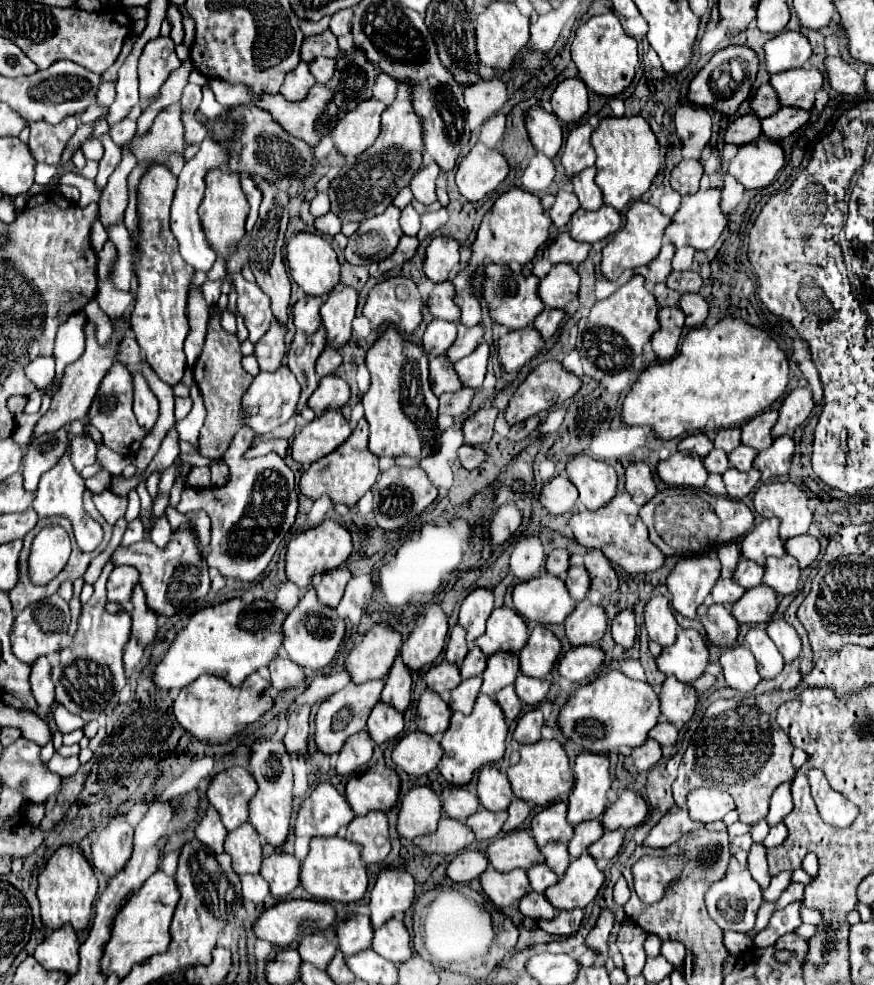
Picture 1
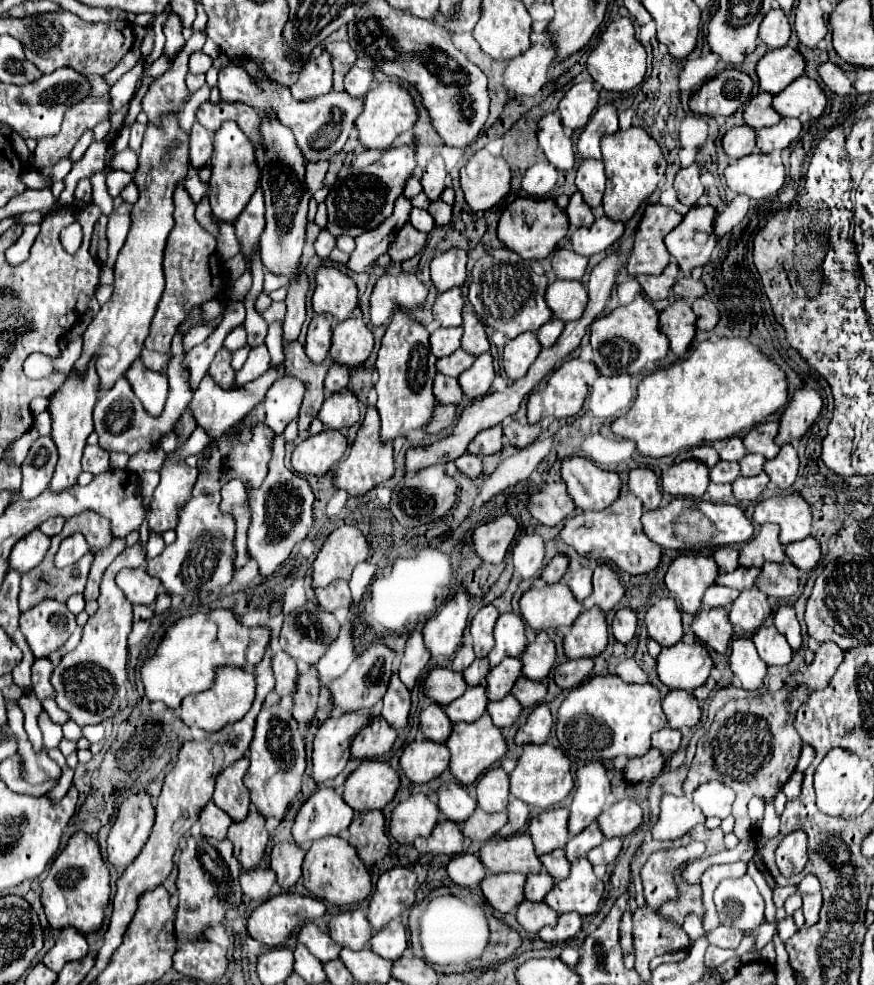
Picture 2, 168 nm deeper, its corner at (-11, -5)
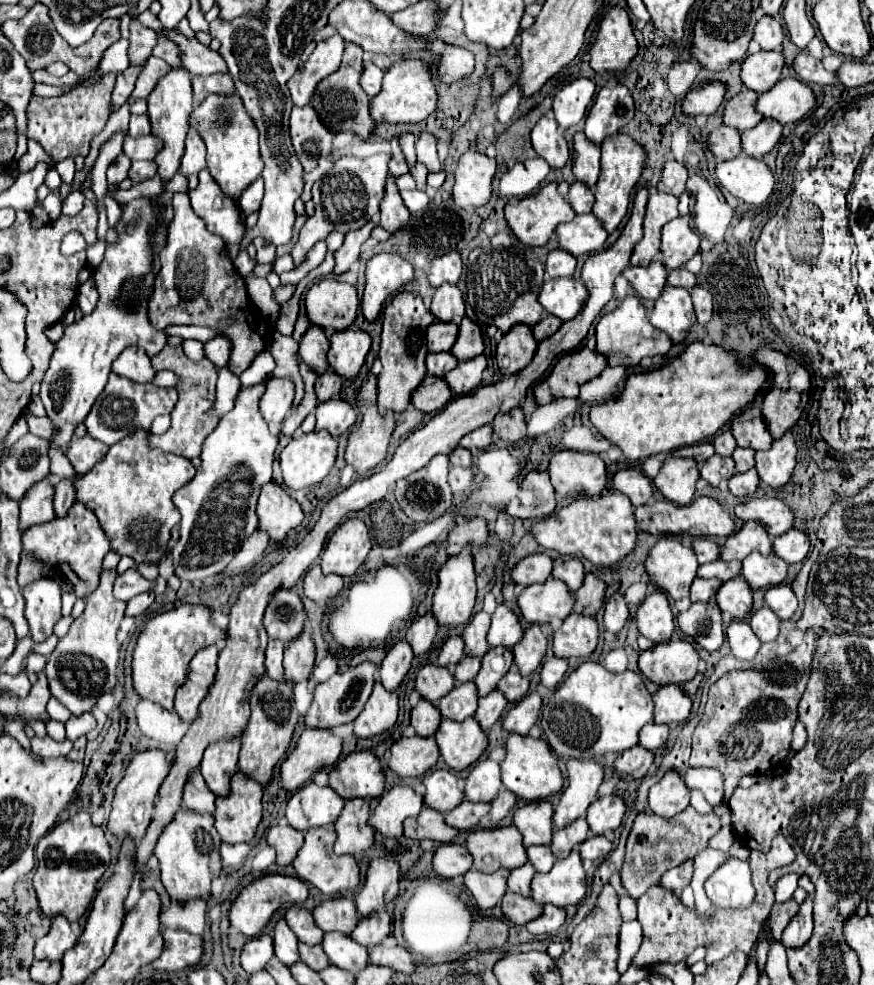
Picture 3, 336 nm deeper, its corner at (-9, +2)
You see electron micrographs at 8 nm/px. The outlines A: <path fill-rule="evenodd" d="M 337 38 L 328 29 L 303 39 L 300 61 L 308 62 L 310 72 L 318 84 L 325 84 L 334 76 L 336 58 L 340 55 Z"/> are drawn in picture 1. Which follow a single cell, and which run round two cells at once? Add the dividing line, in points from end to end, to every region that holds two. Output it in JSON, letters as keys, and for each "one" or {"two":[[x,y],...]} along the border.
{"A":{"two":[[335,59],[318,56],[308,62]]}}

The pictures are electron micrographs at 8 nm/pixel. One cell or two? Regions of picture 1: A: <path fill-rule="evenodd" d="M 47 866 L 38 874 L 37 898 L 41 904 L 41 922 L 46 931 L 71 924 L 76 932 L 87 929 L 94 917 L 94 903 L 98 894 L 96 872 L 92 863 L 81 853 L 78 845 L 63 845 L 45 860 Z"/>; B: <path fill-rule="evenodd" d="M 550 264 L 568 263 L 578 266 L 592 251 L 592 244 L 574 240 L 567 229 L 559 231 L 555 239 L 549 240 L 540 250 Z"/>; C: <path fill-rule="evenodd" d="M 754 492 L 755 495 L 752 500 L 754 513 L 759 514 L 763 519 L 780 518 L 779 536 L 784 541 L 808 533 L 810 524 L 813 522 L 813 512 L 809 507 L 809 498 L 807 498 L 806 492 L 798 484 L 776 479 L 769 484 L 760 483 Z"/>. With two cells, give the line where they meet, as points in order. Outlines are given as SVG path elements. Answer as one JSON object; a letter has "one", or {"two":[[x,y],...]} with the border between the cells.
{"A":"one","B":"one","C":"one"}

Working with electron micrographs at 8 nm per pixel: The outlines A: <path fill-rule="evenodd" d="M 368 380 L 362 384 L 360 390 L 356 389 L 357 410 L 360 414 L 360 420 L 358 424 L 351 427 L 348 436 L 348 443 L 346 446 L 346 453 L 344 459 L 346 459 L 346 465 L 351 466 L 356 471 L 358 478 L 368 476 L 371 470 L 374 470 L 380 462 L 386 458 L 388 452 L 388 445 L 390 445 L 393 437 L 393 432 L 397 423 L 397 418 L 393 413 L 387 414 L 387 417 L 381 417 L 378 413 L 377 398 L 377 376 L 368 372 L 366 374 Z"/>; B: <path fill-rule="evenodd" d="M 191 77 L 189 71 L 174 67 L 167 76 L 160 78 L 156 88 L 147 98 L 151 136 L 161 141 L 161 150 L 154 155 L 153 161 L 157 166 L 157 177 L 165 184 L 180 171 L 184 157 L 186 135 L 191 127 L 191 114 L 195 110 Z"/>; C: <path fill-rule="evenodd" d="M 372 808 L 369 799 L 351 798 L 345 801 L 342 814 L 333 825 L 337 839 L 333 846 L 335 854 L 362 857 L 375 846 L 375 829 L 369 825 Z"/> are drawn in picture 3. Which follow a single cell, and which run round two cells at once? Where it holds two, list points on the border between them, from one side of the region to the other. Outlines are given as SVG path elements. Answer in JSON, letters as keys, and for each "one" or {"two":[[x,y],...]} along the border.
{"A":"one","B":"one","C":"one"}

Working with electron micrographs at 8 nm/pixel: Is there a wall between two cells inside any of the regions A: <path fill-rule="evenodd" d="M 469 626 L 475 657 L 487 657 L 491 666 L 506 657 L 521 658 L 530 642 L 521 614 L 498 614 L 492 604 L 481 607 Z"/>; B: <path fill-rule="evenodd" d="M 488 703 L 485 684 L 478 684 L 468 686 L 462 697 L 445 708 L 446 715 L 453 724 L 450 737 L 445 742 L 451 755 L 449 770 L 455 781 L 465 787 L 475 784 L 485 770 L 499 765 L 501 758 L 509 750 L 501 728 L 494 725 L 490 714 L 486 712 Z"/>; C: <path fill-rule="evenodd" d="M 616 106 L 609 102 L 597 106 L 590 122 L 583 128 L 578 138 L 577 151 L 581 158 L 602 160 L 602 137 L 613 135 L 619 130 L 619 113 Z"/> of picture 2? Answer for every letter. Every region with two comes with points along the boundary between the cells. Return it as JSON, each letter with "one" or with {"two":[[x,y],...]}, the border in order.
{"A":{"two":[[499,614],[492,631],[494,644],[487,656]]},"B":{"two":[[485,712],[472,722],[460,721],[453,724]]},"C":"one"}

